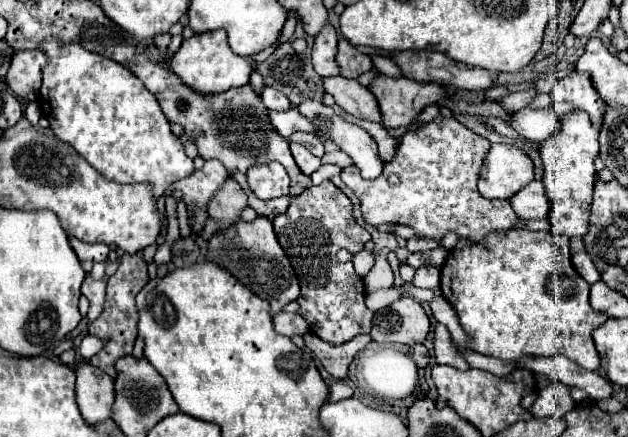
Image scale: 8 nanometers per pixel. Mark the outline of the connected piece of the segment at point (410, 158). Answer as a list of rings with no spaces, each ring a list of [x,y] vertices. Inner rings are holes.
[[[436,117],[430,123],[424,123],[420,129],[416,131],[406,131],[396,155],[392,157],[392,161],[384,163],[384,171],[378,179],[374,181],[364,181],[360,175],[360,169],[356,169],[356,165],[350,165],[346,169],[342,169],[342,181],[346,183],[346,187],[352,189],[352,193],[360,199],[362,205],[362,215],[364,221],[378,227],[384,223],[394,223],[394,225],[408,225],[414,229],[414,237],[416,239],[436,239],[442,241],[446,233],[456,233],[458,241],[470,241],[476,245],[482,245],[484,239],[494,233],[494,231],[510,231],[516,223],[518,217],[512,211],[508,201],[502,199],[486,199],[480,195],[477,183],[479,172],[484,160],[490,149],[488,139],[476,135],[474,131],[470,131],[468,127],[464,127],[460,121],[456,121],[454,117]],[[390,173],[396,173],[400,177],[400,185],[390,185],[386,179]]]

